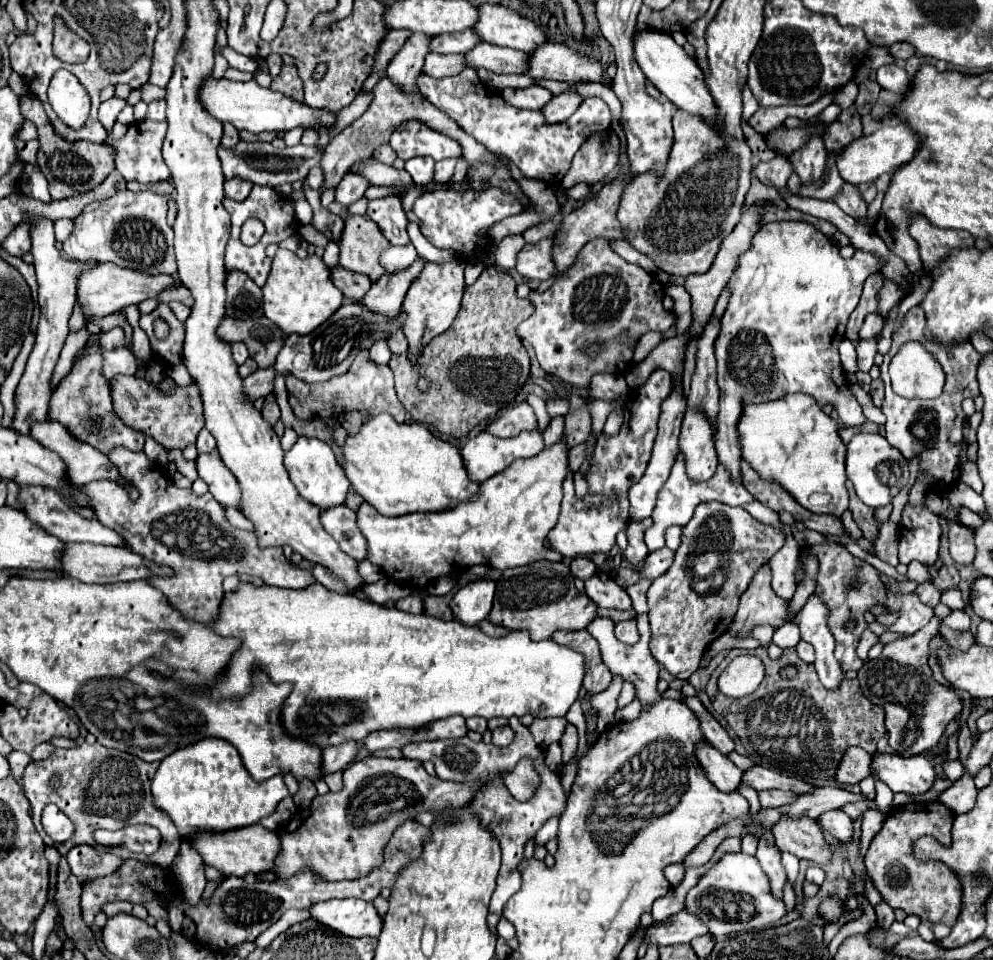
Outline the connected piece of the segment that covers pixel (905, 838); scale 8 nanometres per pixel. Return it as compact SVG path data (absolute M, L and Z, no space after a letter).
M911 802L893 808L885 818L883 828L871 840L865 854L865 868L891 908L901 908L921 920L953 926L961 912L961 880L947 864L931 858L917 858L913 848L921 836L933 836L941 846L951 846L953 812L941 802Z

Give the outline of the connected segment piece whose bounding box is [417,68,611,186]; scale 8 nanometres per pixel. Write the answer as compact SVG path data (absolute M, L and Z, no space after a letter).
M465 68L457 76L451 78L431 78L421 74L419 76L419 92L443 110L451 120L459 124L467 134L471 134L479 144L483 144L489 152L507 156L523 176L543 180L547 184L559 186L563 176L567 174L571 160L579 146L587 140L591 132L601 132L611 128L611 114L607 104L601 98L585 98L577 112L559 124L547 124L541 112L519 110L507 104L499 94L491 94L485 84L479 80L477 70Z

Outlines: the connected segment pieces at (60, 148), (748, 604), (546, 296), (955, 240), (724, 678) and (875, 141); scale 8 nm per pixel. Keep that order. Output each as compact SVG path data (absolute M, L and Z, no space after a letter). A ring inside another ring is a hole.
M21 98L21 112L25 120L31 120L37 126L39 132L39 152L37 152L37 164L43 170L43 174L49 180L49 192L53 200L71 198L77 194L91 192L95 186L99 186L115 168L115 148L107 144L93 144L93 142L67 142L61 136L55 134L41 100L37 98Z
M763 564L753 576L747 592L743 592L739 610L727 634L731 638L749 638L755 626L771 626L773 630L781 628L781 624L789 622L789 600L779 600L771 588L771 576L767 564Z
M595 238L587 242L567 276L559 278L541 294L537 290L531 290L529 302L533 304L535 312L517 326L519 338L527 340L535 348L537 360L549 376L555 376L557 380L563 380L575 388L589 388L595 374L615 374L619 370L625 370L633 356L631 346L639 336L643 336L643 330L669 330L669 326L673 324L673 312L663 308L663 284L641 266L629 264L621 256L617 256L609 248L609 242L605 238ZM623 330L629 330L629 340L621 336ZM597 340L607 342L607 352L601 352L597 358L587 358L583 354L583 348Z
M915 216L915 220L911 220L909 234L917 240L919 250L921 250L921 260L927 270L937 268L941 260L949 256L951 250L975 246L975 240L969 232L935 228L923 216Z
M754 655L738 656L718 679L718 688L729 698L743 698L757 690L765 678L765 664Z
M899 124L899 126L887 126L887 128L879 128L877 132L869 134L869 136L861 136L857 140L853 140L851 144L847 144L841 152L835 154L835 164L839 168L839 174L845 182L853 184L853 186L859 186L859 184L865 184L865 182L876 183L878 192L885 193L884 189L878 188L877 180L882 174L895 173L895 168L899 168L901 164L909 162L915 154L915 148L917 148L917 140L915 140L915 132L907 126L907 124Z

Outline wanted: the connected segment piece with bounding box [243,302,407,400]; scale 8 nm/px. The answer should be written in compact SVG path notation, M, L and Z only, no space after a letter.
M359 302L343 304L339 312L331 316L331 320L323 322L315 332L307 336L291 334L285 340L285 346L281 348L275 364L271 368L259 368L251 376L243 380L245 394L251 400L257 400L259 396L267 396L273 390L273 378L275 376L295 376L297 380L303 380L307 384L319 384L327 382L335 376L341 376L349 370L351 362L355 360L359 350L369 350L375 340L389 338L395 328L403 328L405 324L405 312L399 312L395 318L387 320L387 316L379 316L377 312L371 312Z

